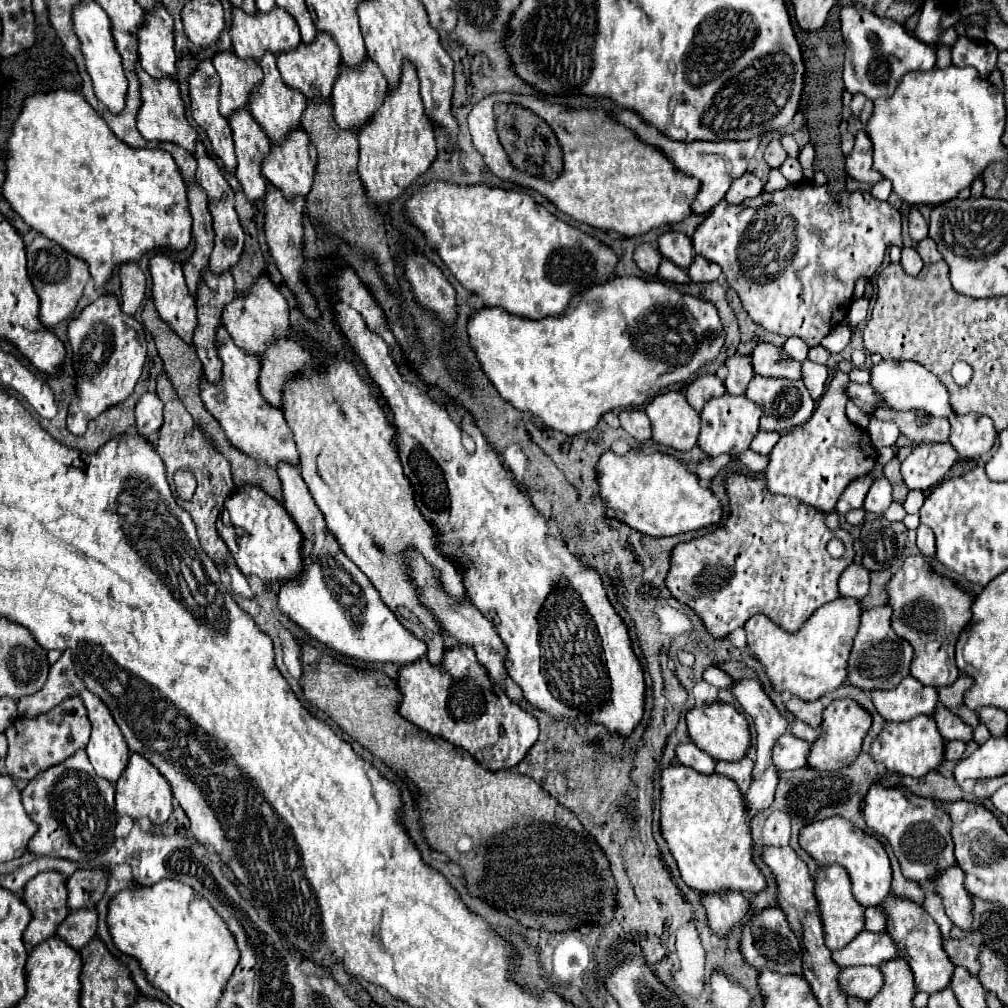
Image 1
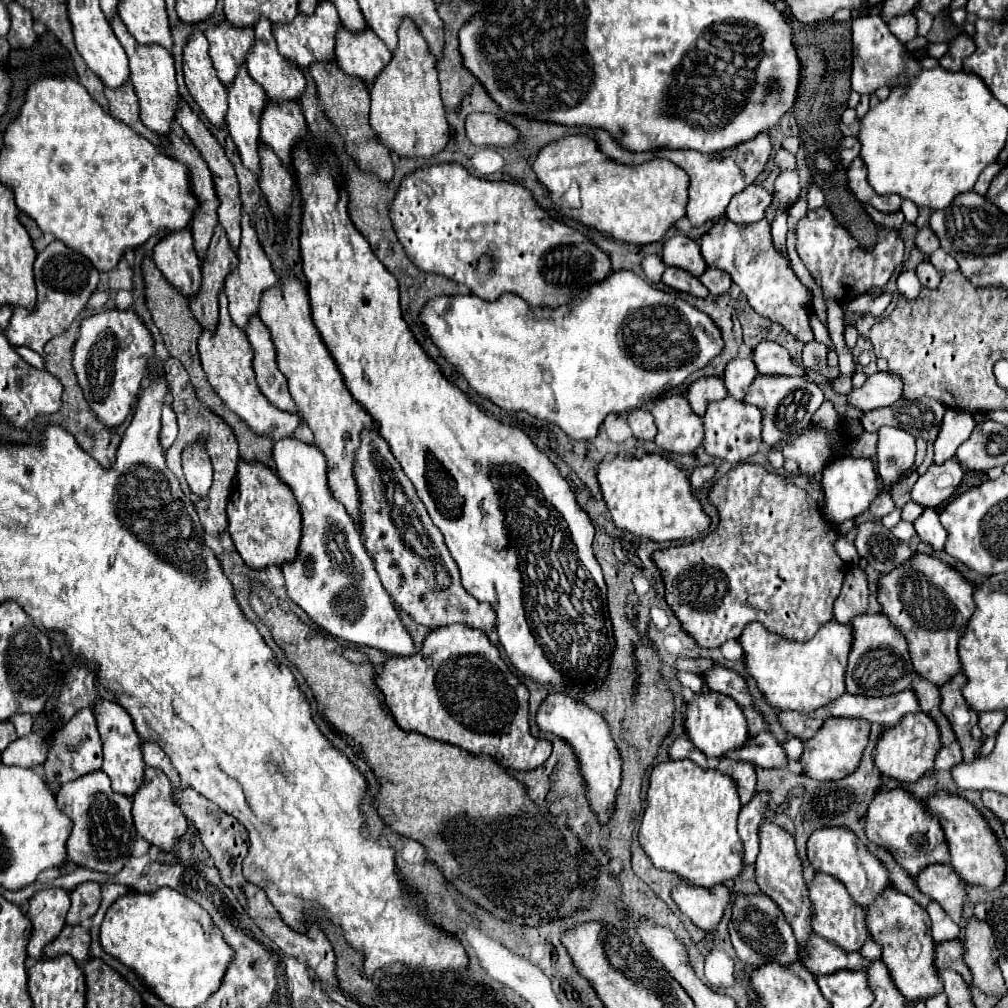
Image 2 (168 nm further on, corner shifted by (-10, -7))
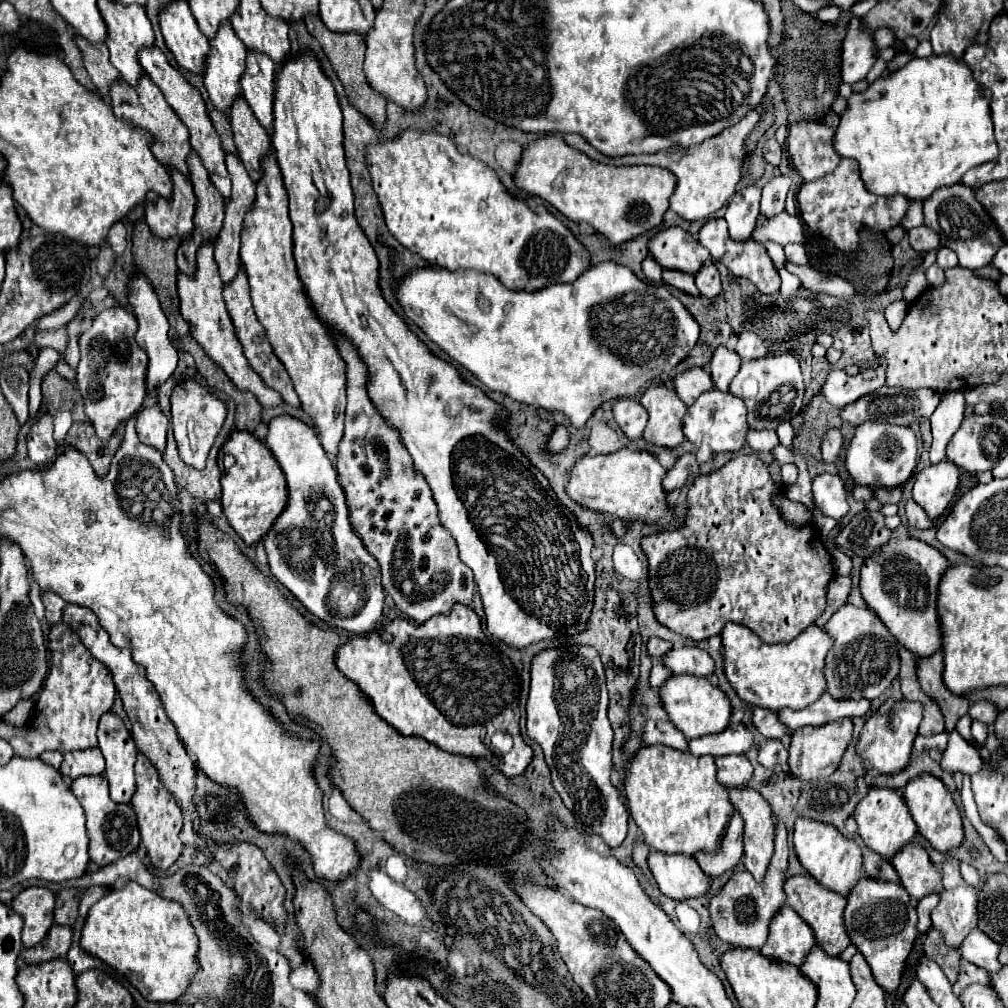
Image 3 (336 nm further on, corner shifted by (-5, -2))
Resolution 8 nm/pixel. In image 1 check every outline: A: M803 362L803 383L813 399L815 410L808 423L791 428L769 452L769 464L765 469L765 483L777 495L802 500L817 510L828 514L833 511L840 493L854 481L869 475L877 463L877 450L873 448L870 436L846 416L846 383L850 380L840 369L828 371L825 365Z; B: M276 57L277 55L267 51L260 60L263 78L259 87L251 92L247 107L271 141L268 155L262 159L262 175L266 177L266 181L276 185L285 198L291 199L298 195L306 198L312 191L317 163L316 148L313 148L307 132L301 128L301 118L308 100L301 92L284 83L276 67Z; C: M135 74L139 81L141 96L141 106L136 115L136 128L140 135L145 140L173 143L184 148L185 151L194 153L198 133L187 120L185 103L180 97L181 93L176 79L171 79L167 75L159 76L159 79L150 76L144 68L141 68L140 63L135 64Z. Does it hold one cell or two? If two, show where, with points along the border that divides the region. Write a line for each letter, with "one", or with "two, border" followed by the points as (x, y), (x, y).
A: two, border (831, 372), (824, 390), (816, 400)
B: two, border (300, 127), (297, 126), (291, 130), (281, 142), (271, 143)
C: one

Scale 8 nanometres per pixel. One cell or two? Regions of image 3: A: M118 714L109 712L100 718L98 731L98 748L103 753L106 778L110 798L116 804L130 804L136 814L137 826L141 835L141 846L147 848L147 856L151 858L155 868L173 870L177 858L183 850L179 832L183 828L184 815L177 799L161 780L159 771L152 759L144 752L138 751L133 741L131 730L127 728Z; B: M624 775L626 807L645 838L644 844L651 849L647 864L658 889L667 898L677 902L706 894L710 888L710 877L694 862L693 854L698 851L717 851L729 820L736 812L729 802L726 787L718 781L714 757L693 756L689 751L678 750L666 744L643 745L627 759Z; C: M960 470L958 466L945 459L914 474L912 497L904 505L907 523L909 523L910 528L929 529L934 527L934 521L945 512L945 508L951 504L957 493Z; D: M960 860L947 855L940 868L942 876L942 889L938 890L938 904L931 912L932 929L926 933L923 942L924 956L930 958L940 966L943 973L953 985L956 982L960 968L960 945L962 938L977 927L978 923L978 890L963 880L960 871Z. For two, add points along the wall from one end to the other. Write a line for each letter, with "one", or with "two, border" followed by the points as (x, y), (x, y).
A: two, border (137, 750), (133, 766), (135, 790), (130, 798), (130, 803)
B: two, border (651, 851), (657, 849), (667, 853), (683, 853), (691, 857)
C: two, border (912, 496), (922, 509), (933, 521)
D: two, border (932, 928), (934, 927), (938, 930), (946, 941), (958, 948)

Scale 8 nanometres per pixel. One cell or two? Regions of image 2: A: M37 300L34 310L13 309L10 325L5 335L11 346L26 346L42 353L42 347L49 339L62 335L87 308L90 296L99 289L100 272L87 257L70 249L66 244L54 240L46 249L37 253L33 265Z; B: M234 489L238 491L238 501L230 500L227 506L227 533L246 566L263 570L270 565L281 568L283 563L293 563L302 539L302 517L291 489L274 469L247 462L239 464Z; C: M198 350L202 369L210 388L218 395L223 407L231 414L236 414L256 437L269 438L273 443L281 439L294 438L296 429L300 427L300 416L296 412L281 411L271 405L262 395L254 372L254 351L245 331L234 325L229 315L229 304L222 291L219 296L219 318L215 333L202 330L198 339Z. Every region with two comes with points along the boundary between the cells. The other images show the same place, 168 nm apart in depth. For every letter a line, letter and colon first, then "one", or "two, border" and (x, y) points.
A: one
B: one
C: one

